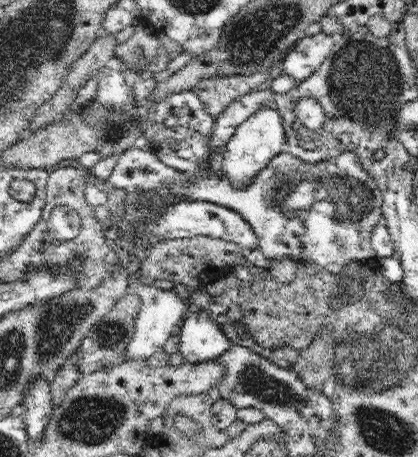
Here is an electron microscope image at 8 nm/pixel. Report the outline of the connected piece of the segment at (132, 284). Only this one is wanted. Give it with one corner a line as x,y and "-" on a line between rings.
134,269
127,281
129,292
137,295
141,299
142,305
136,316
134,335
126,343
127,353
125,356
127,356
127,360
148,361
155,353
163,349
167,339
177,332
178,327
183,322
183,317
186,316
185,313
188,312
188,303
178,297
173,290
164,291
159,287
143,285
138,280
138,274
135,273

